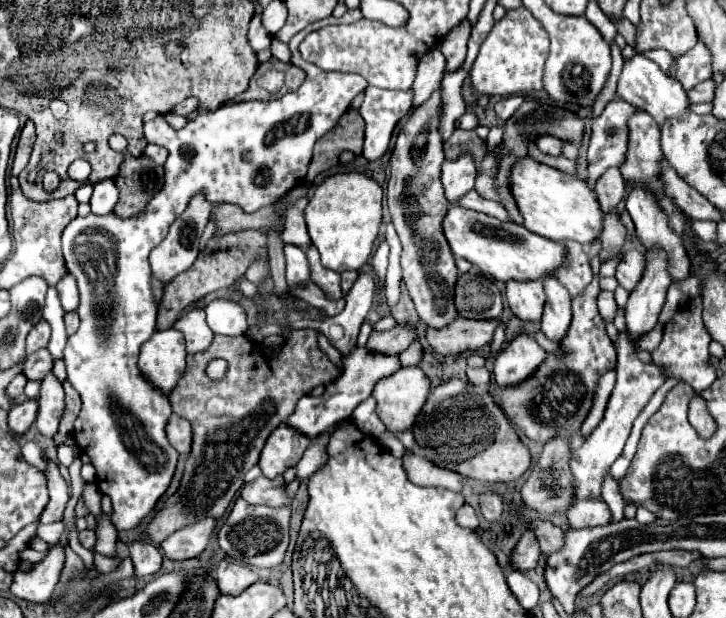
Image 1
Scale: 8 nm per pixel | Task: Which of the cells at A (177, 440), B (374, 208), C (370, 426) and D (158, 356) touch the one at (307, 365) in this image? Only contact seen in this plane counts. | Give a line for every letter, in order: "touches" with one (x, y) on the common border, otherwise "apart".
A: touches (191, 428)
B: apart
C: apart
D: touches (181, 375)

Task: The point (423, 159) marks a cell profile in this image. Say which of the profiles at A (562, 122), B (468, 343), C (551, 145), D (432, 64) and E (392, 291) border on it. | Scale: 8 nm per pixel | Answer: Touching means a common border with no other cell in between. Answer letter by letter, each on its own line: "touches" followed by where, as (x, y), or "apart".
A: touches (443, 150)
B: touches (443, 327)
C: apart
D: touches (428, 99)
E: touches (400, 252)

